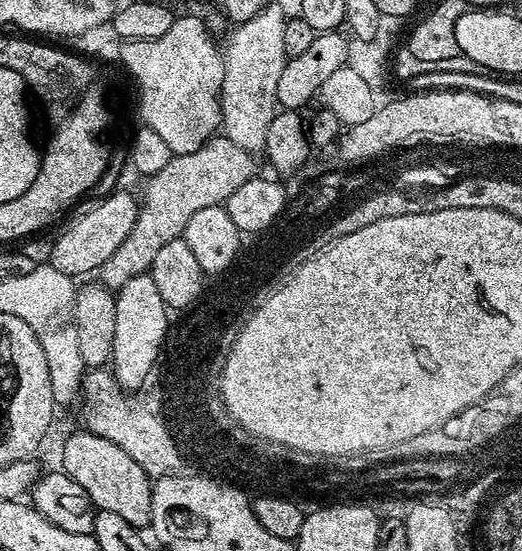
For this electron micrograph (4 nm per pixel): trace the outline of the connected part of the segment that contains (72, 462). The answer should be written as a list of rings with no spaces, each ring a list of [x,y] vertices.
[[[80,430],[64,442],[61,468],[77,486],[85,489],[98,511],[109,510],[140,530],[150,525],[152,477],[121,446],[96,433]]]

